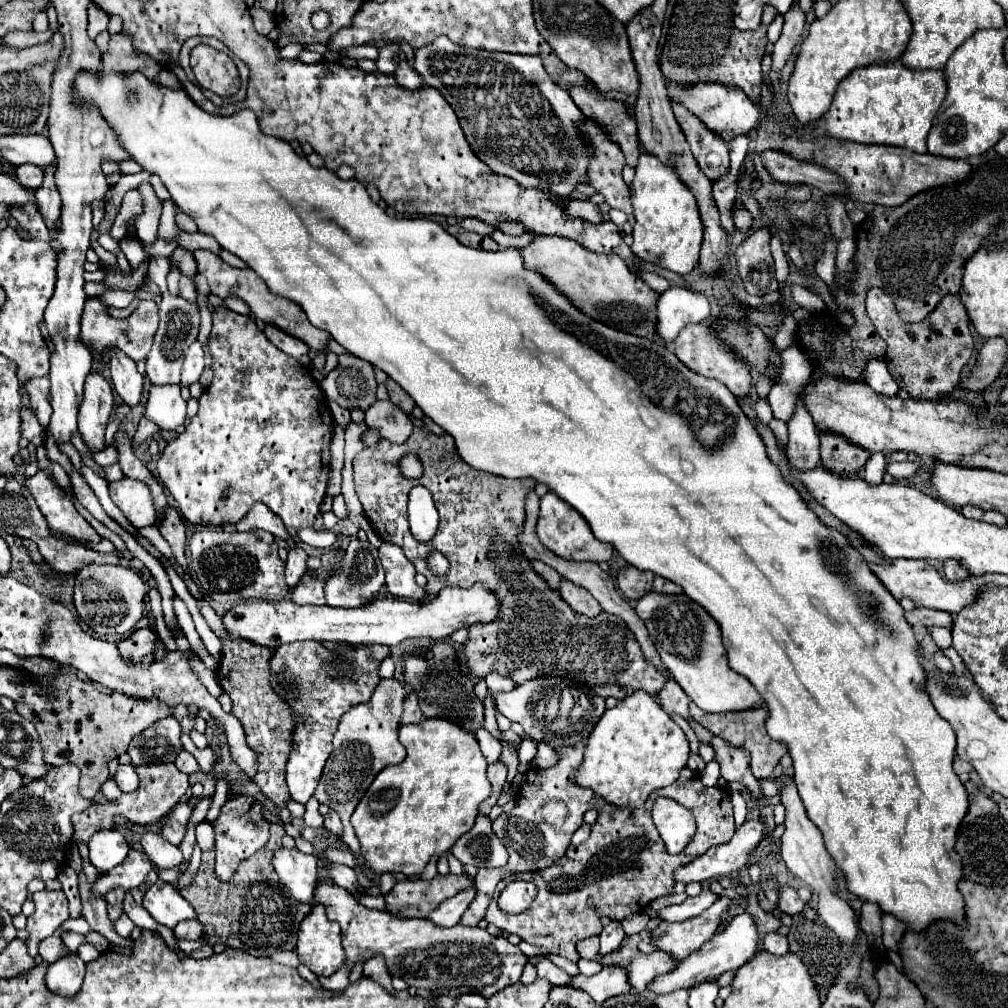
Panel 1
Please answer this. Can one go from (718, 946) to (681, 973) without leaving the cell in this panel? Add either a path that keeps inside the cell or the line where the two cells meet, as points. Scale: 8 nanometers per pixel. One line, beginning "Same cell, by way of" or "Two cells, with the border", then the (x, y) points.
Same cell, by way of (702, 965)

